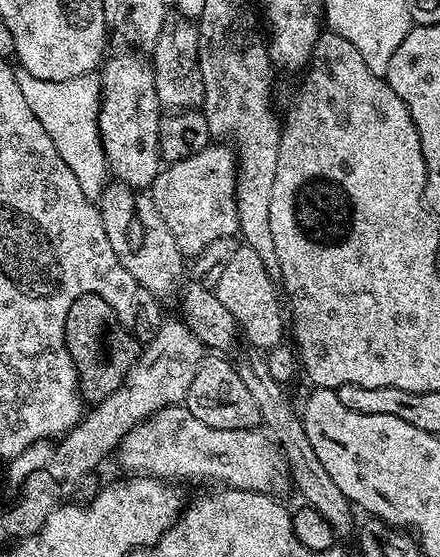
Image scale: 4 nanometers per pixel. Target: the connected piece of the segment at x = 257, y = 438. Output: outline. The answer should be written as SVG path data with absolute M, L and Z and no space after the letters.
M175 406L160 410L144 422L140 422L125 437L116 449L116 456L122 463L123 473L140 476L157 476L159 478L178 478L183 476L190 480L199 476L202 480L215 480L215 485L226 488L240 488L251 492L282 494L288 488L288 469L282 449L274 443L265 431L245 428L244 430L216 430L216 426L204 426L200 418L196 418L184 406Z

